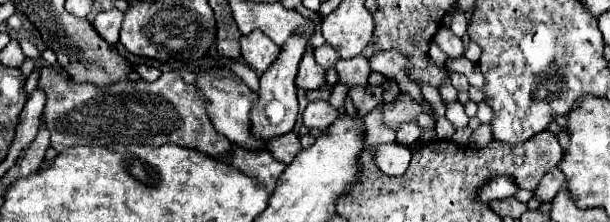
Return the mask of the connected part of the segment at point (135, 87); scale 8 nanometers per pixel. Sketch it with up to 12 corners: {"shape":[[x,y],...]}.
{"shape":[[42,66],[50,146],[232,150],[178,72],[78,84]]}

